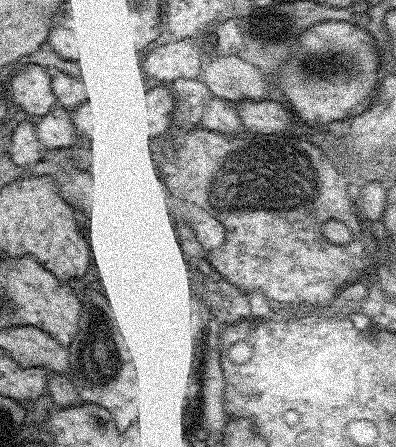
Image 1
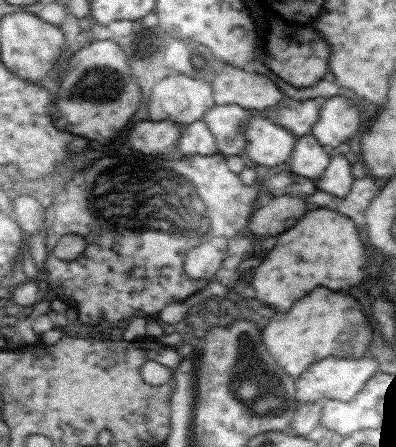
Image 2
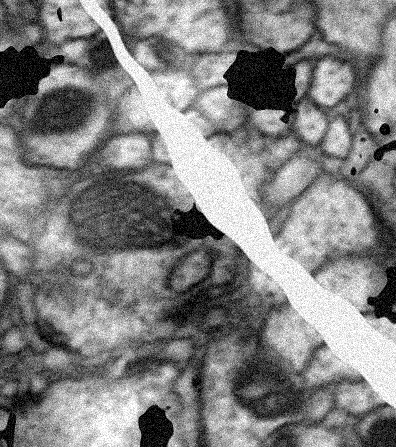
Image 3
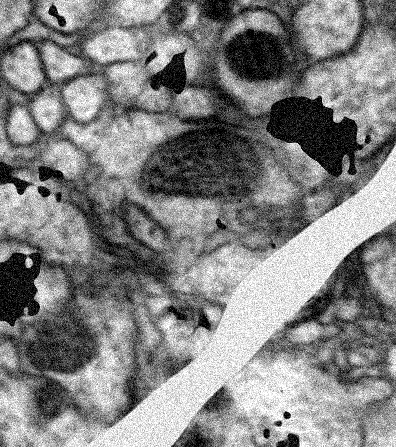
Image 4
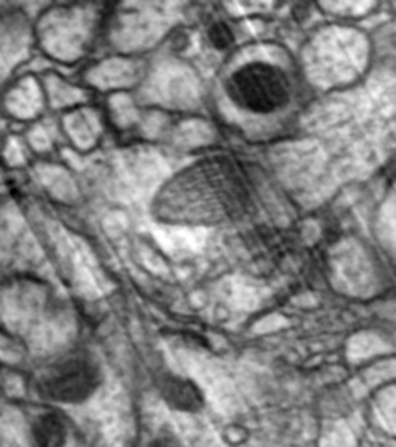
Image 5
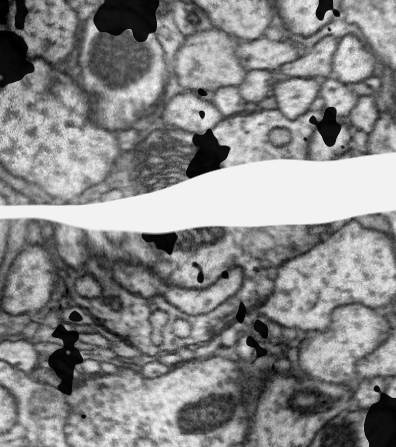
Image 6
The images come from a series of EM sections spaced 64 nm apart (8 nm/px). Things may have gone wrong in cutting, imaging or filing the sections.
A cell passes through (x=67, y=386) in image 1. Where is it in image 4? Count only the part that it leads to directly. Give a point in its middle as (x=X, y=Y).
(x=6, y=356)

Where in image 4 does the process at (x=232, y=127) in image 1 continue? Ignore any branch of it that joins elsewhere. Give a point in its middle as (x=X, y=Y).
(x=154, y=99)

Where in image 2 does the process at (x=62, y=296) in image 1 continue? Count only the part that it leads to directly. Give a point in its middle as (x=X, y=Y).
(x=326, y=324)

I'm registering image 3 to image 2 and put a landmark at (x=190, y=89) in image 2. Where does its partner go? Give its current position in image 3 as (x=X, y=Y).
(x=167, y=85)

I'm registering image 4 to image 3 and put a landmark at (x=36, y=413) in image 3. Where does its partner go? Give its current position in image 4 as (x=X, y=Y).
(x=325, y=380)

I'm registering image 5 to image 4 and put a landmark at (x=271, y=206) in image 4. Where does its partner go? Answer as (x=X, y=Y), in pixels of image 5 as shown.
(x=271, y=229)

